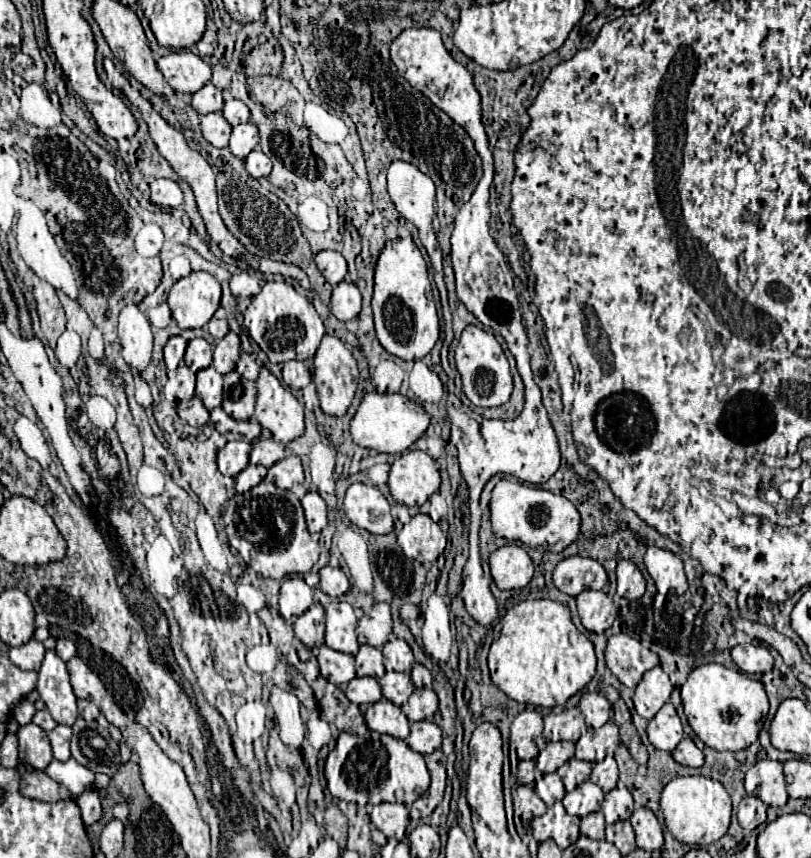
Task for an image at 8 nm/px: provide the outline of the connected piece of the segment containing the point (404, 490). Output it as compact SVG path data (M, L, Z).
M418 449L406 451L390 467L390 495L402 505L424 505L440 487L440 473L434 459Z

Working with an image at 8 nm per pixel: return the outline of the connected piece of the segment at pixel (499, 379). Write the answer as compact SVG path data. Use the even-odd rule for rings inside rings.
M468 325L462 331L460 343L456 347L456 369L462 377L464 393L476 407L500 407L504 405L512 395L512 373L508 359L496 341L496 337L484 329L478 329L474 325Z

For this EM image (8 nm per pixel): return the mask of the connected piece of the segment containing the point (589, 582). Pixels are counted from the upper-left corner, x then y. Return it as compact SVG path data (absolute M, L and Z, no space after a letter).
M576 555L562 559L556 565L552 581L562 593L576 597L586 589L602 589L608 581L608 575L598 561Z

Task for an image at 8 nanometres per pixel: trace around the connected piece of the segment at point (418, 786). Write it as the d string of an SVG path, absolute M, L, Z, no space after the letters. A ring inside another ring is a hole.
M368 731L364 735L340 733L336 747L330 751L324 767L328 791L342 799L356 803L360 795L366 795L366 803L414 803L430 785L430 773L424 757L414 753L402 739L392 735L380 735Z

